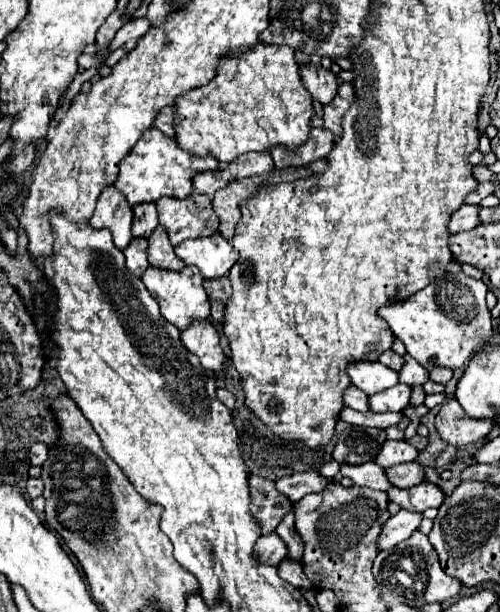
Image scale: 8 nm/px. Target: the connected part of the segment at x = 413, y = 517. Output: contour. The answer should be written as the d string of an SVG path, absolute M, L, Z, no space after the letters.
M400 509L396 515L392 515L384 527L382 533L378 537L378 549L392 549L394 545L398 545L400 541L408 539L412 535L412 531L418 529L422 521L422 513L412 513L412 511L404 511Z

